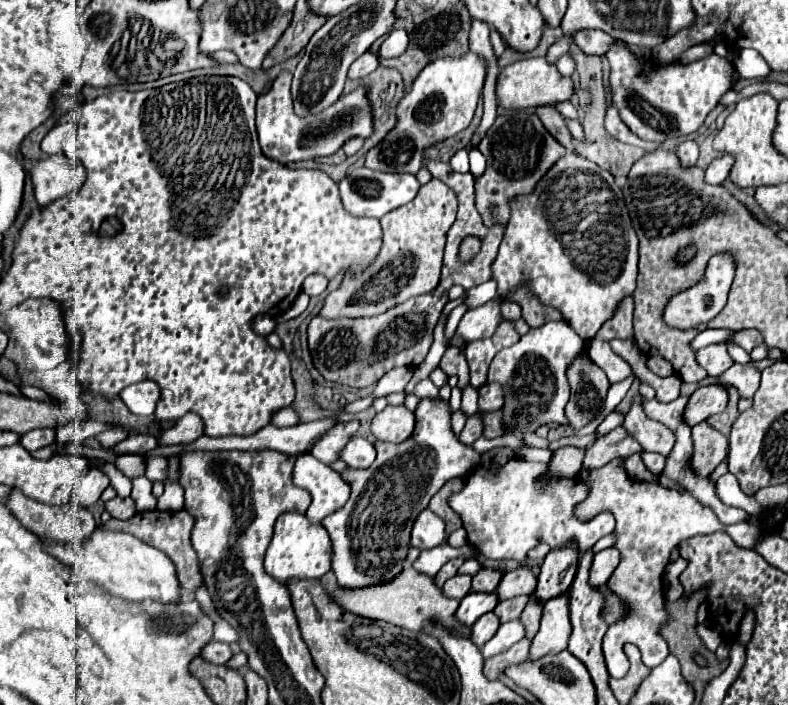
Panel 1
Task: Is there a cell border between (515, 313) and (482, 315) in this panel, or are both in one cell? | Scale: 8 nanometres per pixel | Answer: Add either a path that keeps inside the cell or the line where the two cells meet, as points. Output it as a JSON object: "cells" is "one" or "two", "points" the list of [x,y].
{"cells":"two","points":[[502,300],[501,313],[504,320]]}

